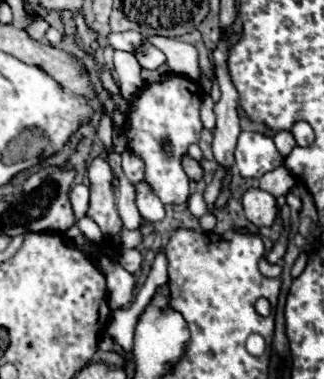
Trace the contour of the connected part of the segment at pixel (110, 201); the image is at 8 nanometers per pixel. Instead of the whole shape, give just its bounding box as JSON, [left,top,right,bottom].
[87,155,123,237]

